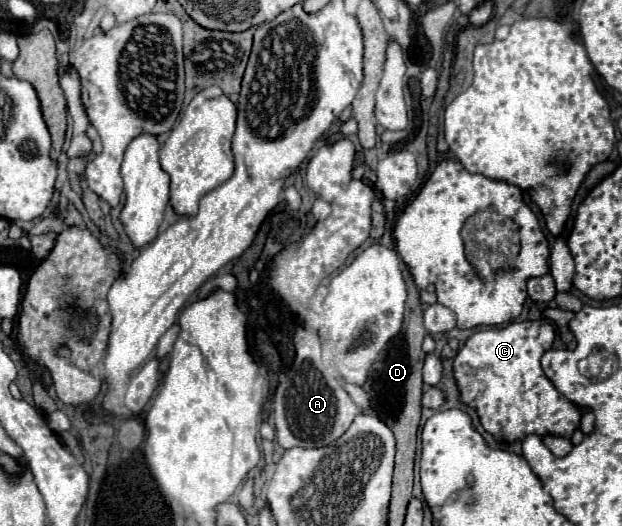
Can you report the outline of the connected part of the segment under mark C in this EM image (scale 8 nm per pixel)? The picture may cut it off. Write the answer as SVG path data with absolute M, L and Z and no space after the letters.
M549 320L511 322L471 334L453 360L461 400L467 406L475 406L483 428L497 440L513 442L531 432L571 438L573 430L579 428L581 414L587 408L577 408L557 392L539 364L555 337L555 327Z

